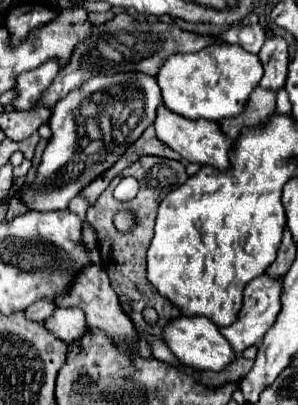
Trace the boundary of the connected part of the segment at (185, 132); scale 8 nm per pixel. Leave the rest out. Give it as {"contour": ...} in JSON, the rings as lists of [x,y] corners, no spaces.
{"contour":[[[161,104],[157,110],[157,120],[155,120],[155,130],[157,130],[157,138],[161,138],[161,142],[165,142],[169,148],[173,148],[175,152],[179,152],[187,162],[195,162],[195,164],[205,164],[205,166],[213,166],[219,172],[227,172],[231,170],[231,162],[229,162],[229,152],[233,148],[233,142],[229,142],[223,134],[221,128],[215,122],[205,122],[205,120],[187,120],[181,118],[179,114],[173,114],[169,110],[165,110],[165,106]]]}

